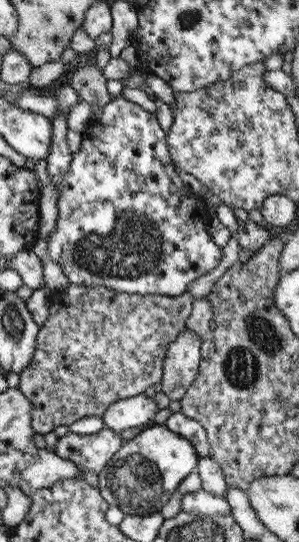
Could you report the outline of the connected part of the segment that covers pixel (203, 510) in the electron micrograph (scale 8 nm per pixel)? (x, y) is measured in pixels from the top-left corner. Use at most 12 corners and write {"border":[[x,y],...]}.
{"border":[[190,490],[181,510],[198,518],[230,516],[221,497]]}

